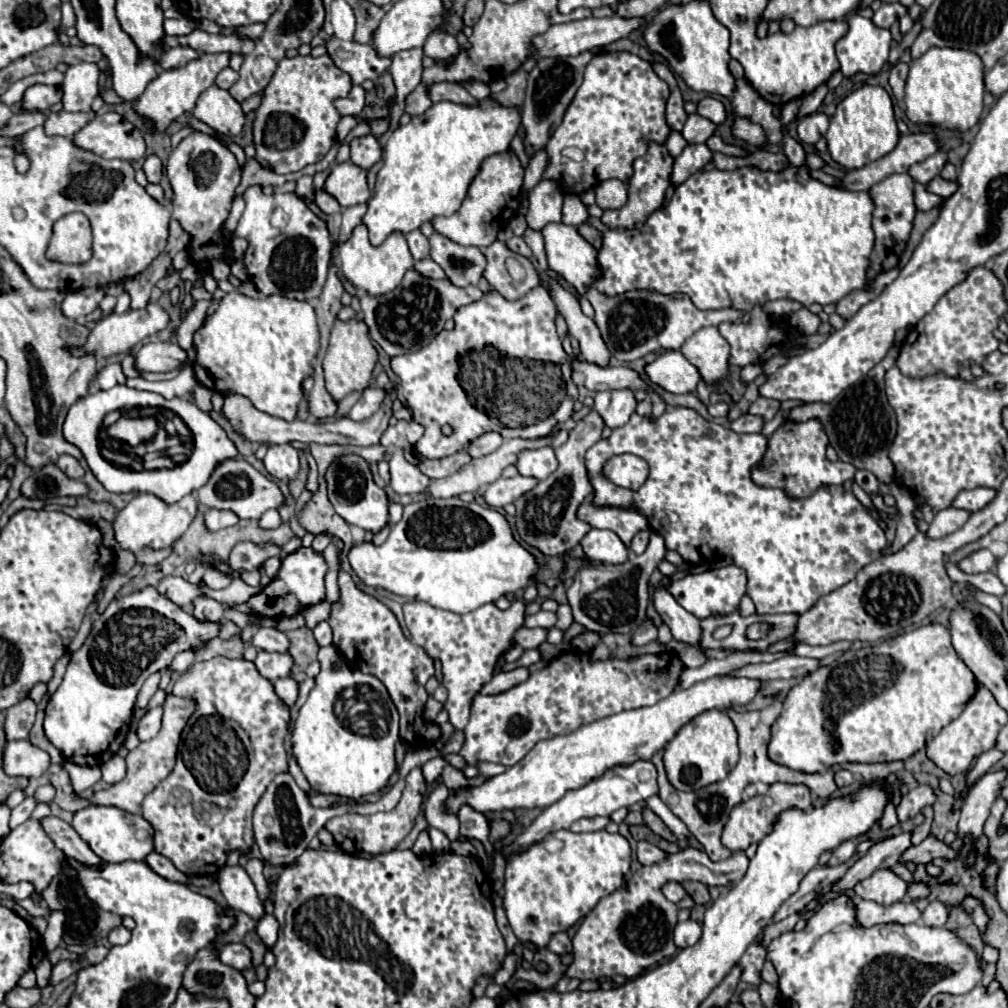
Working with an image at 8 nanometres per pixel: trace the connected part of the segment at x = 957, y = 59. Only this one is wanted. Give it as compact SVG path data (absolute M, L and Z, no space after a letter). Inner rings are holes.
M930 47L924 55L910 63L904 87L906 117L912 123L932 123L944 129L968 131L978 123L984 97L984 65L980 57L966 49Z

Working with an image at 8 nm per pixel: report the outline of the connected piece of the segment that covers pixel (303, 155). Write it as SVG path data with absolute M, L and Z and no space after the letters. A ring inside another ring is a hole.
M330 55L322 57L302 57L282 59L272 81L264 91L262 105L256 111L254 121L254 147L256 161L274 173L292 173L302 167L320 161L330 147L336 143L336 125L340 115L332 101L336 97L348 95L352 89L352 79L348 73L340 71ZM264 117L264 125L262 125ZM288 117L296 123L296 129L288 129Z

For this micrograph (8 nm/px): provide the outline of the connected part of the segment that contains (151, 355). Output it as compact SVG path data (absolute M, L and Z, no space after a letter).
M176 341L148 343L134 355L134 367L140 371L168 373L174 369L184 369L186 351Z

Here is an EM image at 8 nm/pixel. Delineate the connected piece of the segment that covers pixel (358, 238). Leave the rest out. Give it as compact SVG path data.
M360 223L358 227L354 227L350 239L340 245L340 263L342 263L344 277L350 279L354 287L364 289L372 295L384 295L396 289L396 285L400 285L404 273L412 267L412 255L408 251L408 245L402 233L394 231L382 245L374 247L368 241L368 229L364 227L364 223Z

